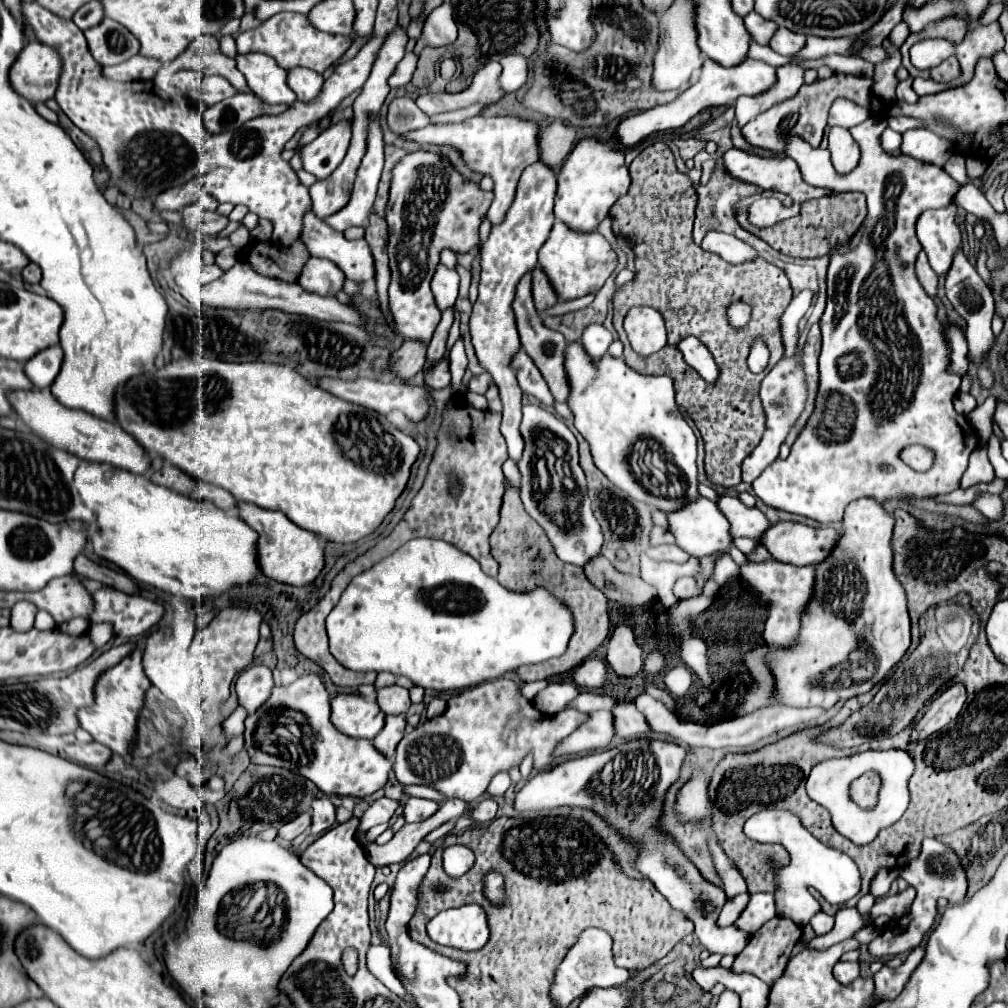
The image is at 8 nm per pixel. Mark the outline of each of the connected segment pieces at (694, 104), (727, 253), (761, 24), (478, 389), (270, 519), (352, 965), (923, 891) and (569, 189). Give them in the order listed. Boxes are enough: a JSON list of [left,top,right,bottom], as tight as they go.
[[614,59,776,149],[700,229,758,263],[744,13,778,45],[468,373,494,395],[238,503,324,587],[342,947,358,975],[868,839,966,957],[554,139,630,231]]

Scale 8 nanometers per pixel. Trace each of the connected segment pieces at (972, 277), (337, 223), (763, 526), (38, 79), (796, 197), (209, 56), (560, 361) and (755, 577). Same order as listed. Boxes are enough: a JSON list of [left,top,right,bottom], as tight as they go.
[[946,251,994,387],[324,119,384,231],[718,495,772,541],[10,41,62,103],[722,149,832,205],[170,35,252,93],[514,273,568,403],[740,559,816,647]]

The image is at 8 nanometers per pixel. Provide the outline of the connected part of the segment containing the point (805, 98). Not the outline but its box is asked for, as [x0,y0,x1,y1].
[742,73,882,153]

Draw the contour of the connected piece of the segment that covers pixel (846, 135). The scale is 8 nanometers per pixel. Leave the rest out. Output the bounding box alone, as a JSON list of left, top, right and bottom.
[828,127,860,173]

